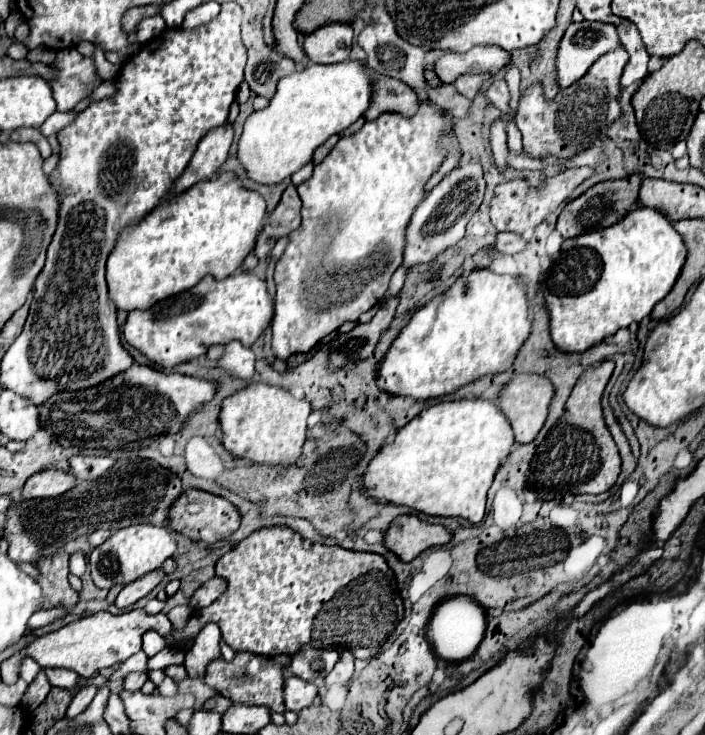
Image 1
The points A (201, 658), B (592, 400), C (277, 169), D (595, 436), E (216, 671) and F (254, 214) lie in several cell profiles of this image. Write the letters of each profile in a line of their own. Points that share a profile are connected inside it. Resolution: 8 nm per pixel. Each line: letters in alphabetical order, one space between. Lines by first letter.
A
B D
C
E
F

